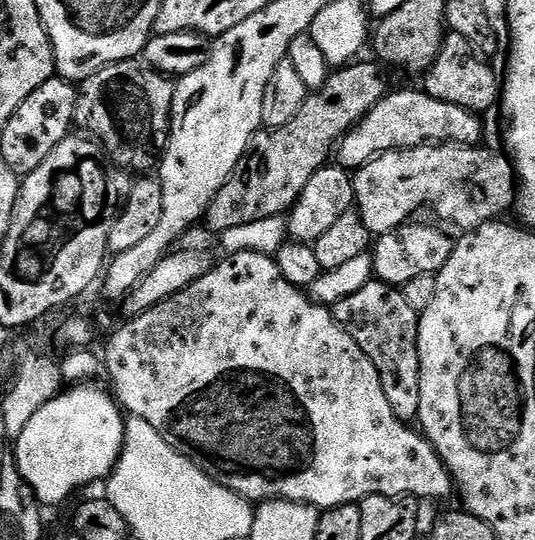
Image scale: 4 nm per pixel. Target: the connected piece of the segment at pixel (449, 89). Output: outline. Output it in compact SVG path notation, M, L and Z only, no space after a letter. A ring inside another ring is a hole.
M448 32L444 38L444 45L436 61L431 64L428 71L423 73L423 91L430 94L430 98L438 98L442 102L452 102L477 114L485 114L497 107L502 96L502 84L498 79L498 72L491 68L487 59L481 58L473 52L470 42L462 38L462 34Z

